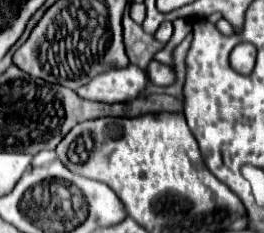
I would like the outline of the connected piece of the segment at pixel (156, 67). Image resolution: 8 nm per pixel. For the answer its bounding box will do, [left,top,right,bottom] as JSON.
[145,60,175,86]

